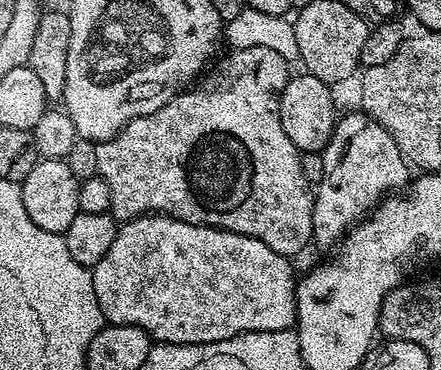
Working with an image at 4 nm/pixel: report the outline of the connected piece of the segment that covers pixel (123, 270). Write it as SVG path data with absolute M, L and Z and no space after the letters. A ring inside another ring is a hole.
M150 215L136 217L134 221L126 221L115 235L115 243L111 243L111 251L99 259L91 272L95 295L99 299L102 318L111 325L134 325L149 334L154 342L165 347L196 347L219 343L223 339L238 337L241 333L258 333L259 331L283 331L293 329L297 324L297 281L293 277L290 258L279 255L267 247L267 243L259 243L259 239L251 239L247 235L232 233L226 229L213 229L209 225L192 225L177 221L173 217Z

